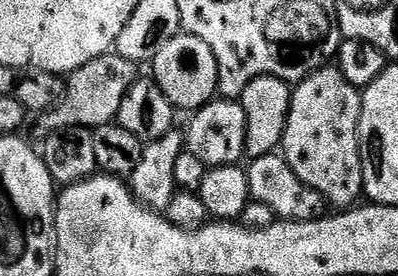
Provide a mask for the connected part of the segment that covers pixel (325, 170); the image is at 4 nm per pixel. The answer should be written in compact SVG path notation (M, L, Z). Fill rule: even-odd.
M324 65L294 84L281 153L293 171L311 187L318 189L328 204L351 205L358 200L355 198L363 195L363 150L359 144L362 108L363 96L360 88L355 87L338 66Z

